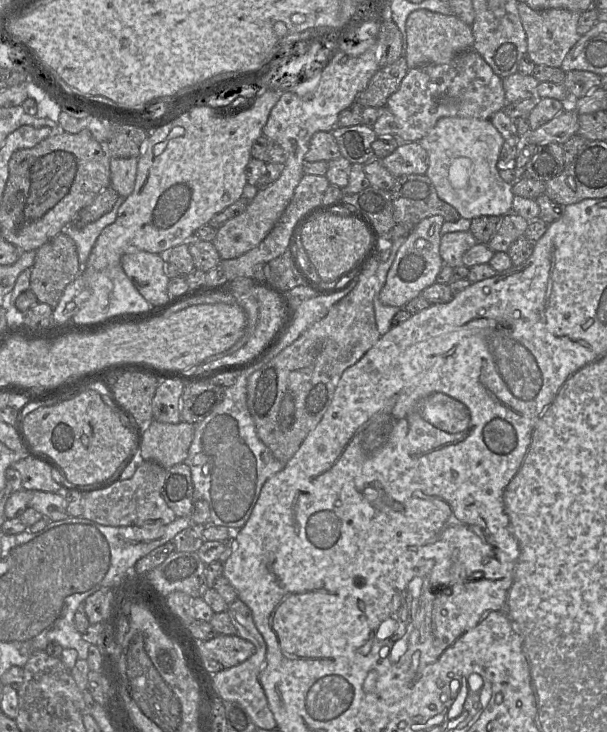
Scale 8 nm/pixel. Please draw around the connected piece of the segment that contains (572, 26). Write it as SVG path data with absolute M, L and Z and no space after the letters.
M520 1L517 6L527 37L527 55L535 65L561 68L565 56L581 37L577 30L581 13L562 8L535 10Z

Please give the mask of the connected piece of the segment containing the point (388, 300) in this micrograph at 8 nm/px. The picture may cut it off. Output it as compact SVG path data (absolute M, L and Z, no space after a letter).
M430 216L421 220L407 235L379 292L381 303L402 308L408 301L420 295L422 290L436 282L436 277L444 264L440 256L441 227L444 221L442 216Z

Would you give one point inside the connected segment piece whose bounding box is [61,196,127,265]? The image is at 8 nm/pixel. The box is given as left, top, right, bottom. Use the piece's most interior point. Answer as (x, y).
(84, 238)

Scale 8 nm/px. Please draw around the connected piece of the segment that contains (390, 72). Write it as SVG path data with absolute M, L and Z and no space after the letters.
M403 56L394 63L379 68L367 87L357 95L355 102L362 107L385 107L388 98L398 90L407 72L407 62Z

